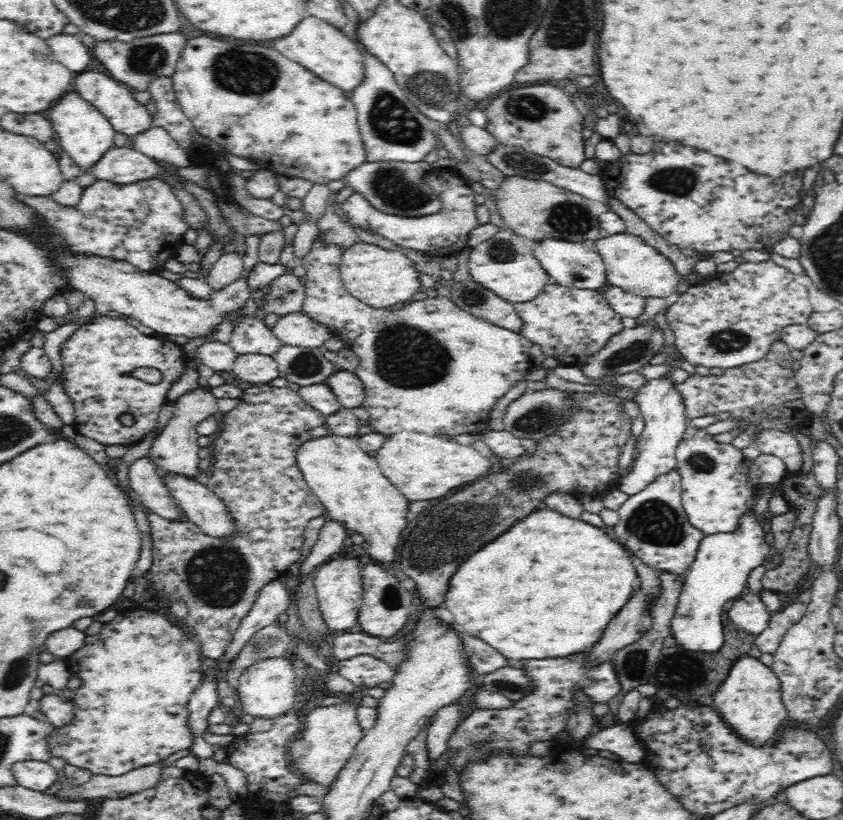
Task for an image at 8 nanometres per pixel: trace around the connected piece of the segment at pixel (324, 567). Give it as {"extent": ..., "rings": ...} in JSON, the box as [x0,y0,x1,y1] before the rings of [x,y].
{"extent":[311,559,363,635],"rings":[[[337,559],[319,565],[311,574],[319,611],[333,635],[346,633],[358,626],[362,607],[363,584],[360,578],[361,563],[355,559]]]}

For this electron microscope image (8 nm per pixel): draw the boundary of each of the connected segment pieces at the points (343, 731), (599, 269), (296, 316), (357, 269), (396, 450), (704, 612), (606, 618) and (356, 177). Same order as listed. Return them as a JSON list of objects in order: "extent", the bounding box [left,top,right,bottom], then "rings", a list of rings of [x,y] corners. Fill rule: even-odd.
[{"extent":[292,694,365,785],"rings":[[[350,694],[348,700],[340,704],[316,707],[303,718],[303,734],[292,743],[292,756],[300,770],[303,770],[312,781],[331,785],[365,735],[357,718],[359,704],[352,702],[352,697],[354,694]]]},{"extent":[529,236,607,292],"rings":[[[550,236],[550,238],[530,241],[529,248],[532,249],[533,256],[536,257],[542,269],[557,285],[597,292],[607,286],[604,261],[600,254],[593,249],[594,245],[589,240],[568,242],[568,240]]]},{"extent":[270,310,334,349],"rings":[[[304,310],[280,315],[278,322],[270,330],[276,339],[286,346],[309,349],[319,348],[334,336],[328,327],[318,323]]]},{"extent":[340,243,422,309],"rings":[[[358,243],[342,253],[340,281],[354,298],[375,309],[387,309],[394,304],[408,302],[422,290],[417,265],[406,255],[369,243]]]},{"extent":[375,432,492,503],"rings":[[[416,432],[386,436],[375,460],[383,475],[409,503],[446,496],[464,484],[472,484],[490,474],[492,460],[481,456],[471,446],[460,446],[452,440]]]},{"extent":[670,516,772,654],"rings":[[[752,516],[744,517],[742,526],[735,533],[718,533],[702,540],[689,571],[680,576],[681,593],[670,621],[670,632],[676,640],[676,648],[704,654],[716,654],[722,648],[724,604],[739,598],[747,585],[748,575],[764,564],[766,556],[772,551],[764,536],[762,527],[757,525]]]},{"extent":[444,505,638,660],"rings":[[[541,505],[528,514],[526,518],[522,518],[520,522],[510,526],[504,534],[500,534],[498,538],[494,538],[492,542],[482,546],[464,564],[460,564],[460,568],[456,570],[456,574],[450,580],[450,590],[445,594],[446,602],[444,607],[448,609],[448,612],[452,612],[452,618],[454,618],[456,626],[462,626],[464,632],[484,640],[486,644],[496,648],[504,658],[526,660],[526,658],[560,658],[564,654],[576,654],[576,650],[586,650],[586,648],[594,646],[602,638],[604,628],[608,626],[614,612],[618,612],[618,608],[622,608],[628,602],[630,594],[634,592],[634,584],[638,582],[638,578],[636,578],[637,572],[632,566],[631,557],[628,549],[624,550],[624,546],[620,546],[614,538],[610,538],[604,530],[596,528],[592,523],[586,524],[583,519],[570,518],[557,510]]]},{"extent":[344,159,443,218],"rings":[[[384,159],[380,162],[360,162],[356,168],[346,172],[344,180],[346,186],[352,188],[352,192],[362,195],[364,200],[380,213],[418,218],[435,215],[443,209],[443,202],[428,181],[432,172],[431,164],[426,161],[402,162]],[[426,198],[430,198],[432,202],[426,202]]]}]

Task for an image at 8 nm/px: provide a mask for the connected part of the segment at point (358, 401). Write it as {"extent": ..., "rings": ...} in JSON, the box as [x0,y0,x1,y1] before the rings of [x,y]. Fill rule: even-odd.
{"extent":[325,369,365,409],"rings":[[[338,369],[328,380],[325,380],[325,384],[344,408],[352,409],[363,406],[365,389],[353,372]]]}

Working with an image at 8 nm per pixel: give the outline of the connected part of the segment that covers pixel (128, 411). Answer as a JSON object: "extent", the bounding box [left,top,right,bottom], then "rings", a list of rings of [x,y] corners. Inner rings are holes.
{"extent":[61,315,187,446],"rings":[[[94,315],[92,321],[86,325],[80,324],[72,337],[62,344],[61,360],[65,368],[65,388],[68,396],[72,398],[75,408],[75,421],[73,427],[82,433],[82,436],[94,438],[100,444],[122,444],[131,446],[138,443],[146,434],[152,432],[163,406],[170,404],[168,392],[176,380],[182,378],[182,373],[187,370],[187,354],[181,345],[169,342],[159,335],[142,334],[134,326],[130,326],[123,319],[109,317],[108,315]],[[138,368],[154,368],[162,373],[158,384],[150,384],[132,376]],[[132,416],[134,424],[124,426],[122,417]]]}

